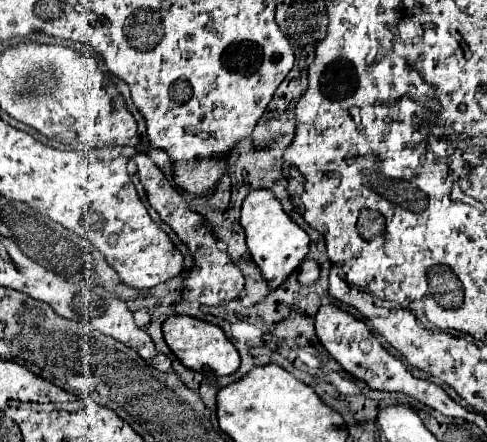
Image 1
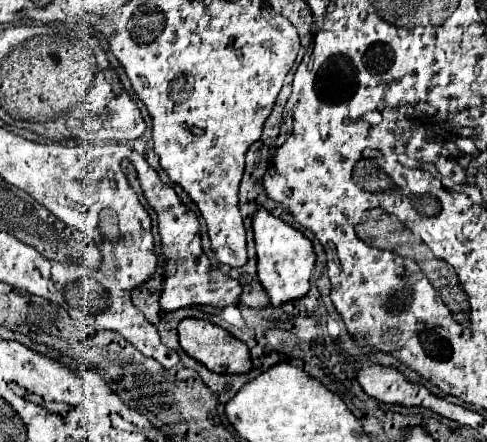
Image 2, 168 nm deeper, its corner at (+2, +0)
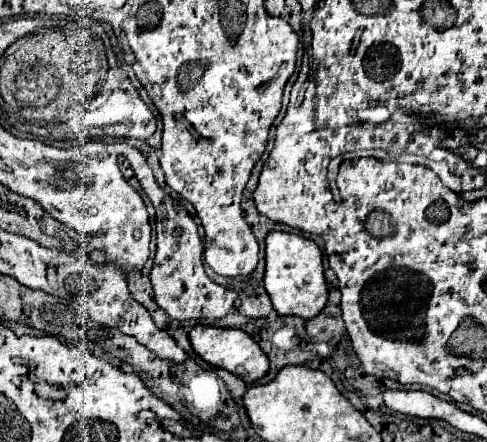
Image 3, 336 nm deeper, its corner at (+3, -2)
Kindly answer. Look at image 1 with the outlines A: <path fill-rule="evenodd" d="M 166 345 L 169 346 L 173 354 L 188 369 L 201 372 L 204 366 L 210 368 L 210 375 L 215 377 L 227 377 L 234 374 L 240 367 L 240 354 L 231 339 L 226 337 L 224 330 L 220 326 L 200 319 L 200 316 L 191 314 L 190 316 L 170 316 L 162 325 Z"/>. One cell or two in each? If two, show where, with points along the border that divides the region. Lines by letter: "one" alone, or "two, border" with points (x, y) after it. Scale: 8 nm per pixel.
A: one

